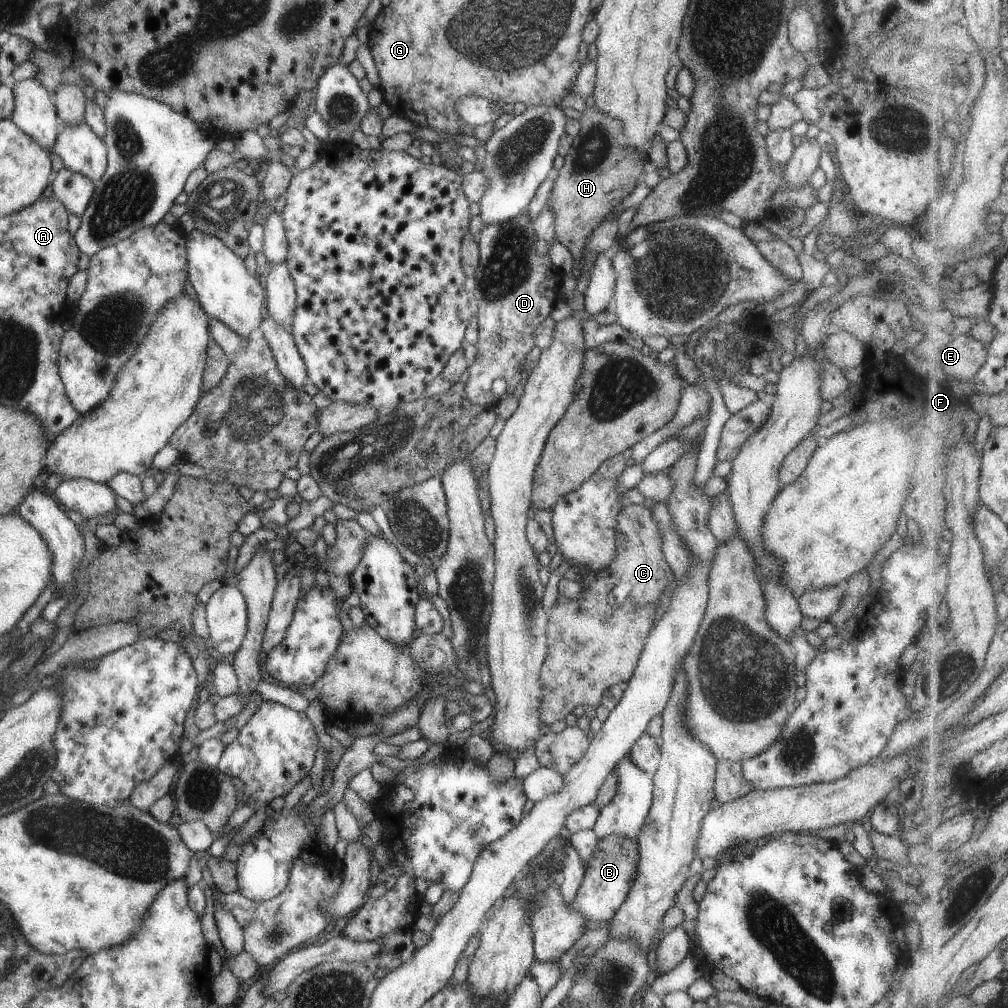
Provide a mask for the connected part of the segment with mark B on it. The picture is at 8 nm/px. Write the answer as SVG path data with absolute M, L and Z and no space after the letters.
M609 835L598 839L591 858L588 860L588 865L584 870L583 880L577 887L575 896L571 902L571 908L578 910L586 918L586 923L589 920L607 923L613 914L615 914L619 905L626 899L626 894L629 892L632 880L636 875L637 859L638 846L636 839L628 839L617 835Z

